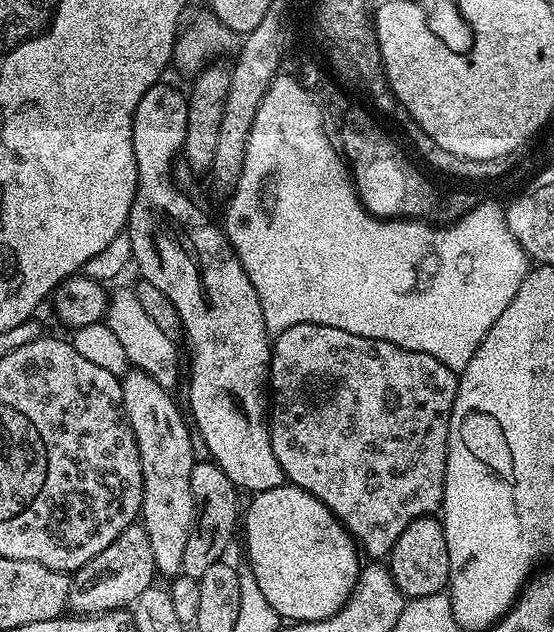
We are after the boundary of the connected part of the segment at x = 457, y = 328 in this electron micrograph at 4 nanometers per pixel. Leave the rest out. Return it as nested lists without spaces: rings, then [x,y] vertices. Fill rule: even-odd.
[[[280,74],[267,89],[263,101],[259,105],[259,113],[255,113],[255,125],[251,125],[251,137],[247,141],[247,153],[243,161],[243,173],[236,187],[232,188],[229,204],[225,209],[229,212],[229,227],[227,234],[233,252],[239,257],[247,277],[251,277],[251,285],[255,285],[255,293],[259,293],[259,305],[263,305],[263,321],[266,332],[270,336],[283,333],[283,329],[291,329],[291,325],[314,323],[315,325],[331,325],[331,329],[343,329],[347,333],[355,333],[359,337],[387,341],[391,345],[399,345],[403,349],[411,349],[419,353],[427,353],[452,371],[462,372],[475,357],[475,349],[487,337],[491,325],[499,321],[503,309],[515,301],[519,293],[519,285],[529,276],[531,260],[525,250],[515,241],[511,229],[505,220],[505,207],[502,204],[484,201],[477,207],[472,207],[462,219],[457,219],[448,225],[434,225],[429,221],[414,221],[411,219],[378,219],[361,203],[357,189],[353,185],[348,166],[342,152],[328,139],[326,128],[315,127],[313,106],[318,100],[287,74]]]

